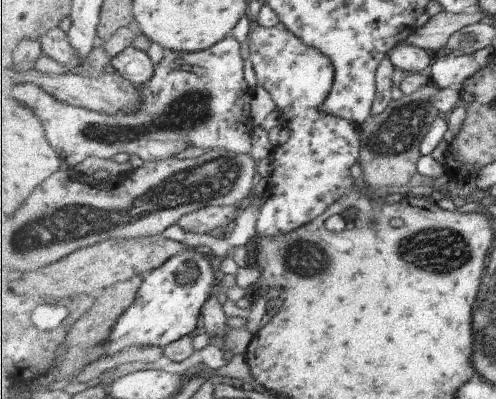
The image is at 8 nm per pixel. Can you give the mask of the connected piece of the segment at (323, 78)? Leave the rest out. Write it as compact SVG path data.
M282 22L277 27L263 27L258 24L250 28L248 34L250 58L258 84L271 94L276 108L279 110L281 125L290 131L290 138L283 145L275 146L275 154L267 159L273 164L273 171L267 178L269 184L264 190L265 204L260 210L255 230L259 237L277 239L278 236L292 234L295 230L306 226L323 215L335 202L345 194L354 190L355 180L351 176L351 168L358 162L362 148L360 132L356 124L345 118L327 113L324 105L334 89L334 65L330 58L318 49L295 37Z

